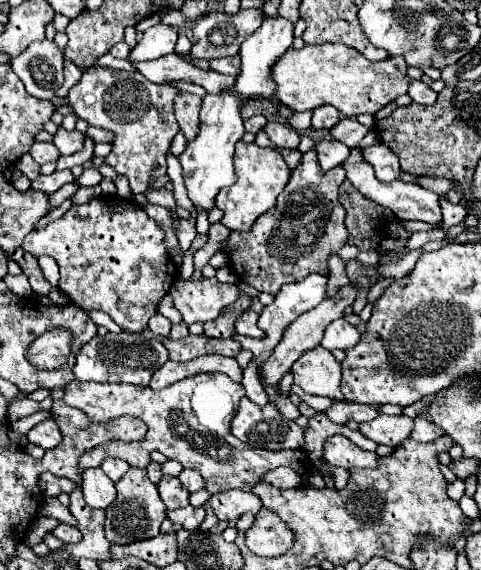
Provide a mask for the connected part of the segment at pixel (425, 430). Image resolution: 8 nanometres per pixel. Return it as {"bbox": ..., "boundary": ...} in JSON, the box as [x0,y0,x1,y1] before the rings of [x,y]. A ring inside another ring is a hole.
{"bbox":[412,417,444,443],"boundary":[[[416,417],[414,419],[414,429],[412,429],[412,439],[414,441],[418,441],[418,443],[430,443],[430,441],[434,441],[434,439],[438,439],[438,437],[442,437],[444,435],[444,431],[442,429],[438,429],[432,421],[428,421],[426,417]]]}

